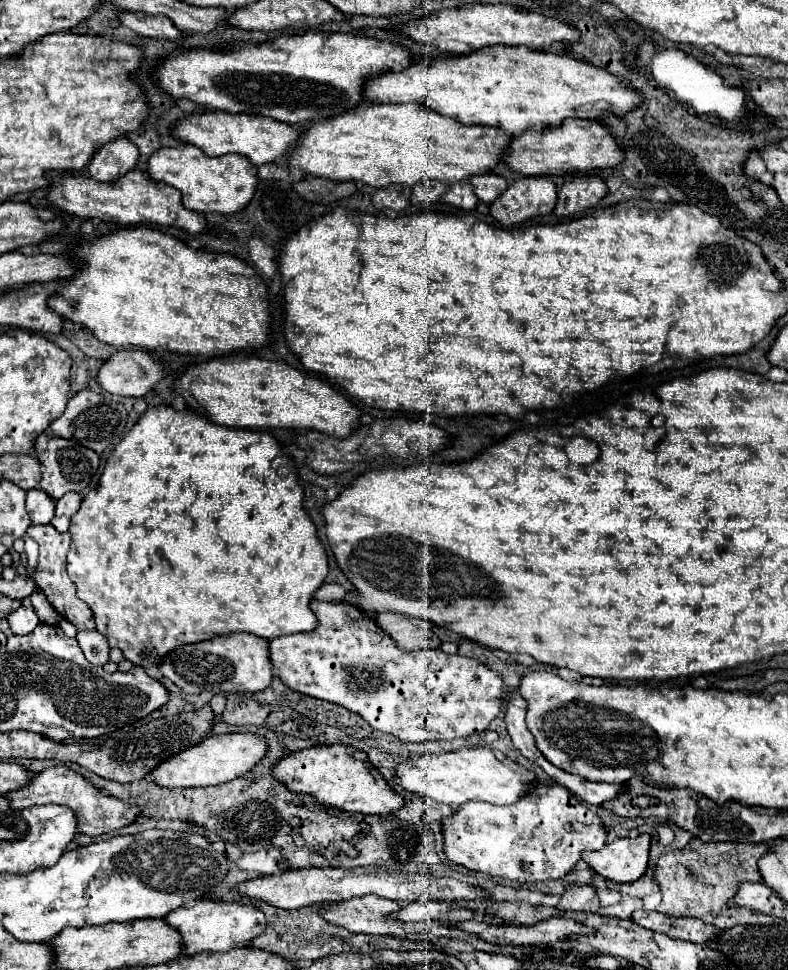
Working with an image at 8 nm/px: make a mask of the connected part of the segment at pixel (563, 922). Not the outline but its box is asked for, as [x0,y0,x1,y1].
[456,918,590,946]

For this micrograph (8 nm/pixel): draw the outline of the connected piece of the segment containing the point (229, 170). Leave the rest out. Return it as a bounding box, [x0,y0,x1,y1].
[148,144,258,214]

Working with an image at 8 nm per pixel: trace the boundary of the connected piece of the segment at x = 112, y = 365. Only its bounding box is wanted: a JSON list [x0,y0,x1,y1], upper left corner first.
[98,350,164,398]

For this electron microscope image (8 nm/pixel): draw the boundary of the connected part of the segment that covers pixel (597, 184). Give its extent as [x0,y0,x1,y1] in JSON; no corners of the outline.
[556,176,608,216]

